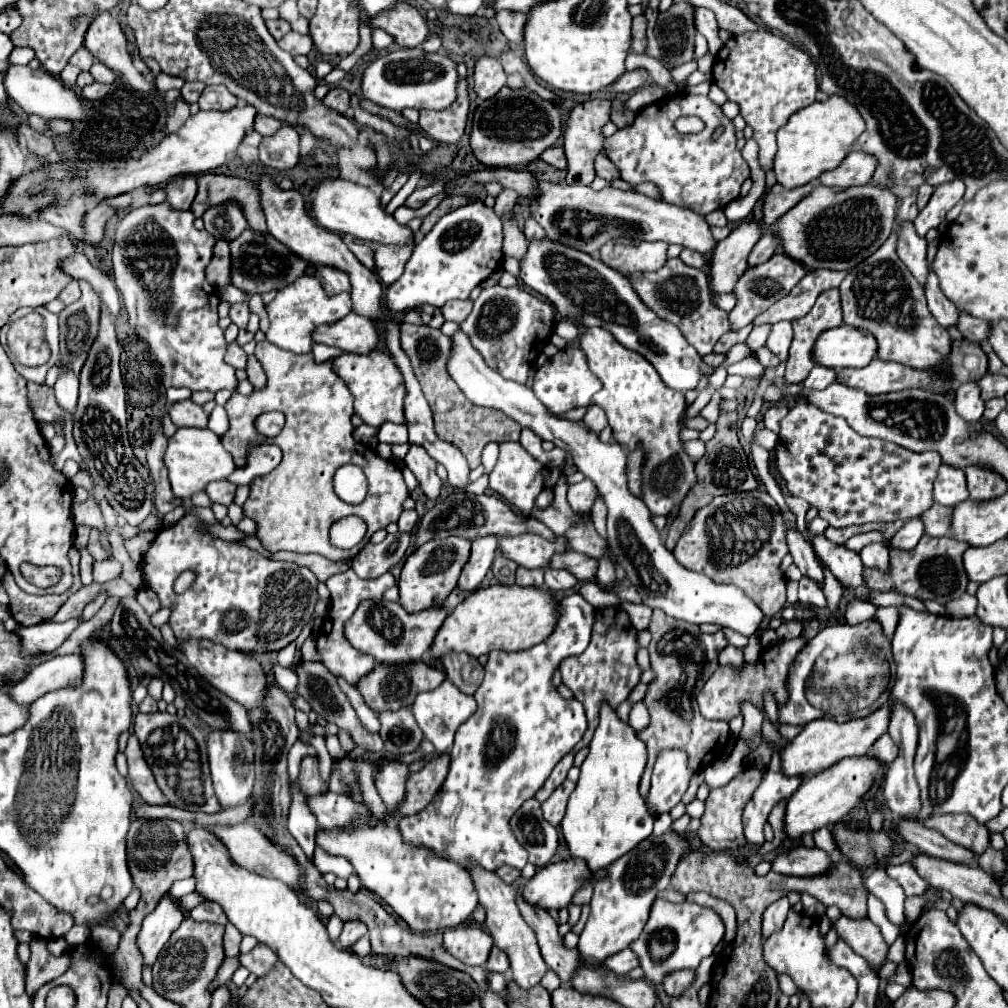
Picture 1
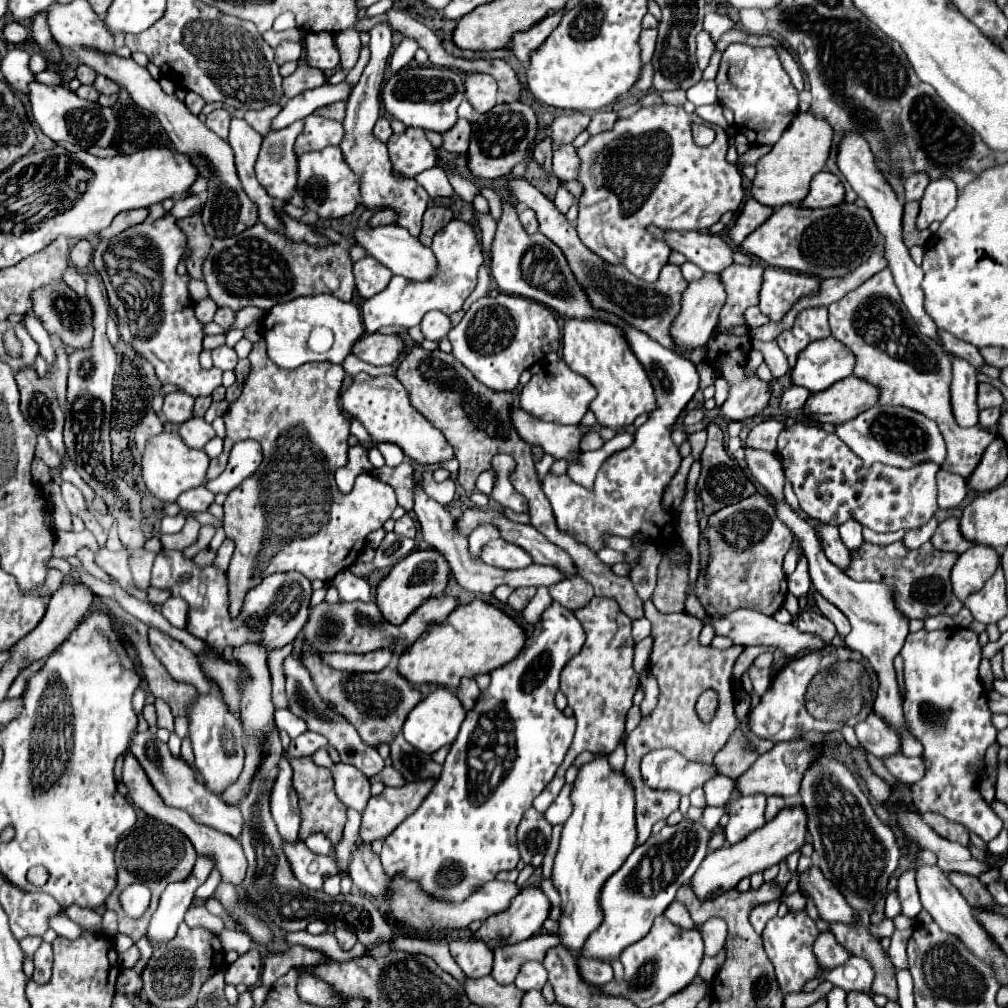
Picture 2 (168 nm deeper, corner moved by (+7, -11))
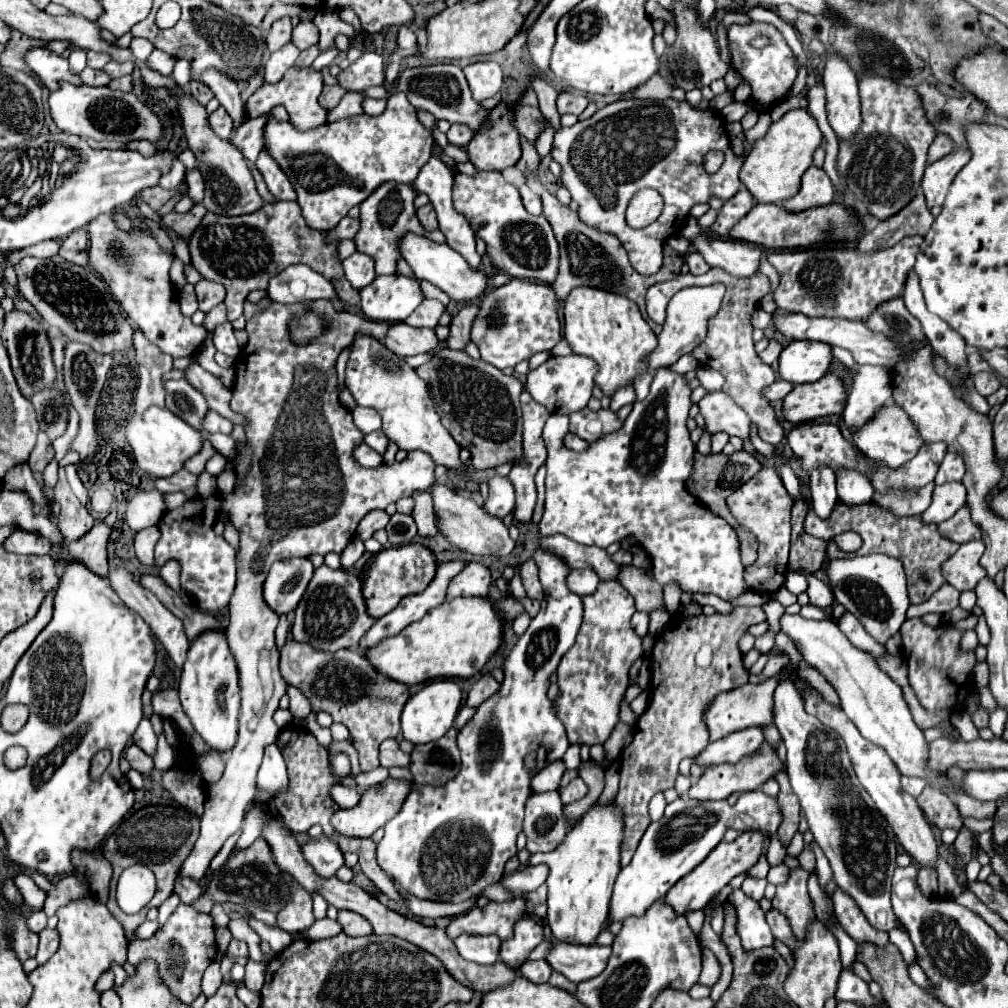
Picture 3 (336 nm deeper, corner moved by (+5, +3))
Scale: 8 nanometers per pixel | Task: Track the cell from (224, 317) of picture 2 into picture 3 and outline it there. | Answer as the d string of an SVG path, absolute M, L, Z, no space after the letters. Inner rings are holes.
M200 280L194 286L194 290L196 290L196 298L198 298L202 312L210 312L216 304L224 302L224 296L226 296L226 290L222 284L208 282L208 280Z

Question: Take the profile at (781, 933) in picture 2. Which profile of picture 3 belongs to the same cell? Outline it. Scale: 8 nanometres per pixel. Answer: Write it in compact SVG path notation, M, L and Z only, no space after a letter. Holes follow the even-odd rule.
M804 868L790 870L788 880L776 888L776 896L772 900L772 906L790 920L790 926L798 938L804 936L806 926L816 918L814 904L806 888L808 876L810 874Z

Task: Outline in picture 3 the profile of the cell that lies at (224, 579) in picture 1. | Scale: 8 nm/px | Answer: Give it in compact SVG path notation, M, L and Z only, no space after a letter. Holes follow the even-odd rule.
M288 558L272 564L270 574L264 582L264 600L278 614L296 610L310 578L312 562L308 558Z

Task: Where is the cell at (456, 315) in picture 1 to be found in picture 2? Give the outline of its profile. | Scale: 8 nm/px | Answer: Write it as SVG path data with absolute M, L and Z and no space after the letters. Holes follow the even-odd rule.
M430 312L424 316L424 320L420 322L420 328L422 328L422 334L424 338L428 340L440 340L448 334L448 330L452 328L452 322L446 314L440 314L440 312Z

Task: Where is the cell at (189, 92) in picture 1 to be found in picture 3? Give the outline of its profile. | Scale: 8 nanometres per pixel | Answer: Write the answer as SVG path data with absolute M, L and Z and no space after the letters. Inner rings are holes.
M192 80L192 82L188 84L188 88L190 88L192 96L200 100L200 104L202 104L202 106L206 106L206 104L208 104L208 102L214 98L214 94L210 92L210 88L208 88L206 84L200 84L200 82L196 82L196 80Z

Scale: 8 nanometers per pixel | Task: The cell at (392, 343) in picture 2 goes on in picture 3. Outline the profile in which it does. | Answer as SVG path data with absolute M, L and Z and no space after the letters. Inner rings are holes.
M404 322L392 324L382 340L398 356L416 356L432 352L438 346L436 332L430 328L412 328Z

